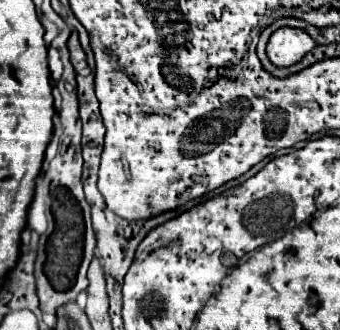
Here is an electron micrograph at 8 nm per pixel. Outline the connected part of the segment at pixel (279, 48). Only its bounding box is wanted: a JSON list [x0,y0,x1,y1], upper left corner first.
[267,27,315,67]

